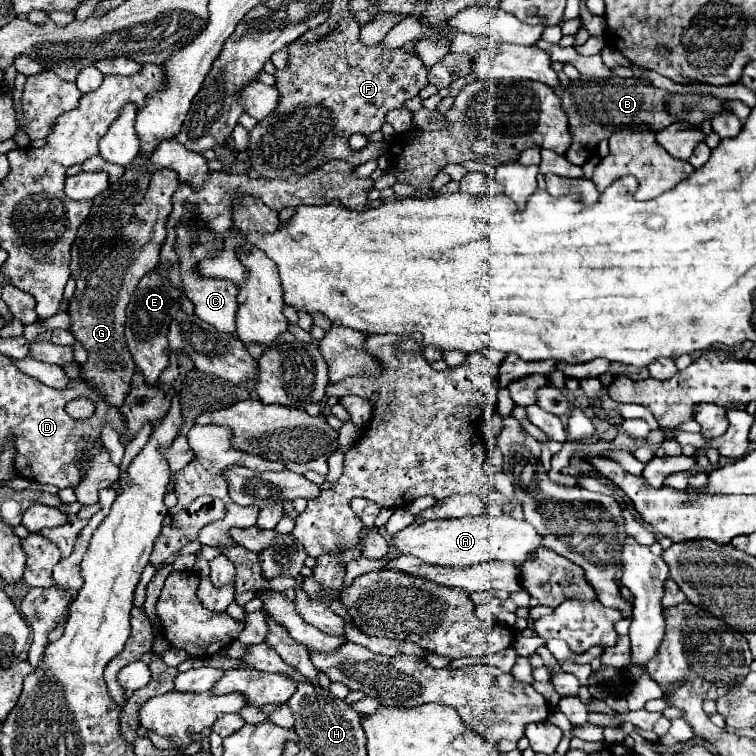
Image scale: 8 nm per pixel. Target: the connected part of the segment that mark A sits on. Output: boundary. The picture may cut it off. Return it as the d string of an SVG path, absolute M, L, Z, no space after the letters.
M508 514L502 516L464 516L456 520L430 520L422 524L410 524L402 532L392 536L392 542L400 554L410 554L426 564L438 566L474 566L490 560L508 560L508 562L528 562L536 558L536 550L542 546L542 534L536 532L526 520L514 520Z

